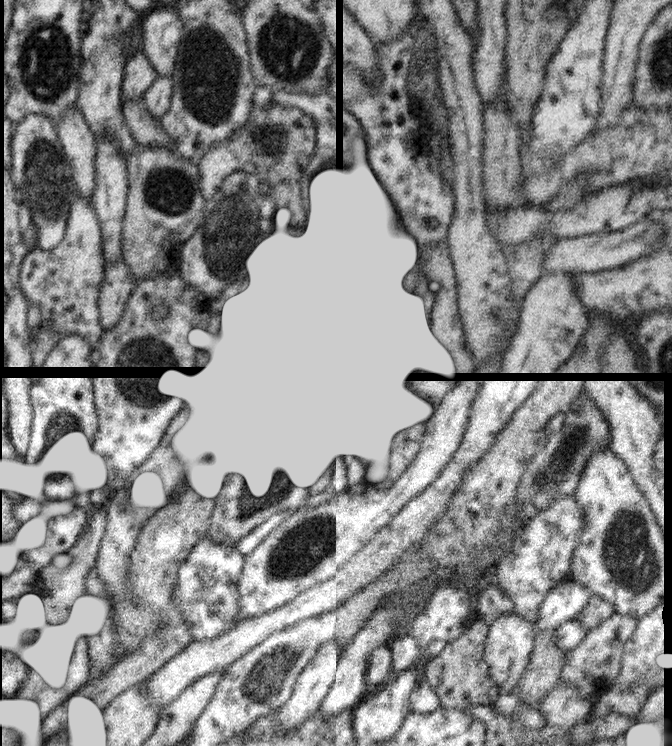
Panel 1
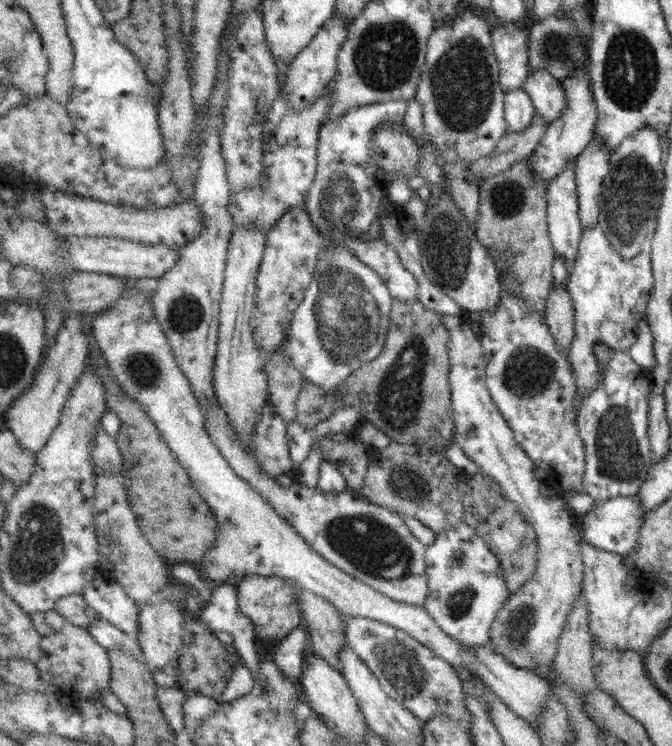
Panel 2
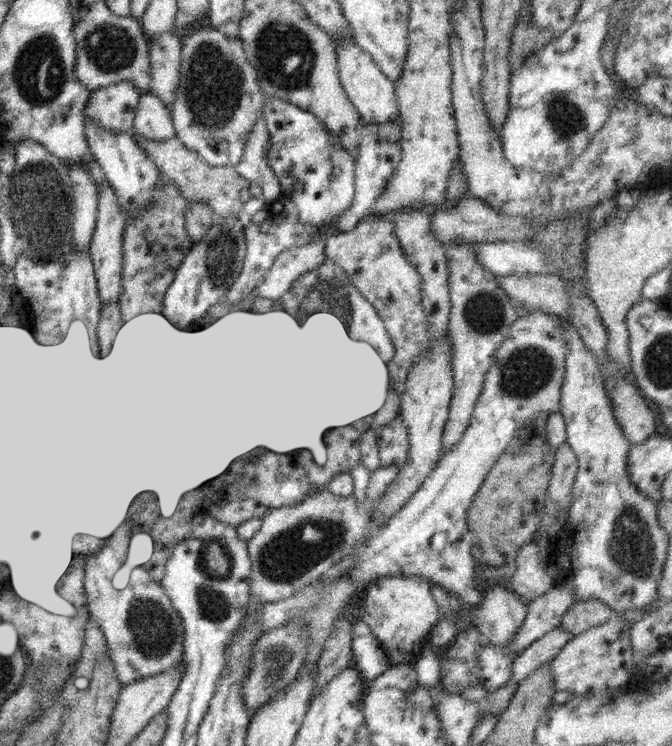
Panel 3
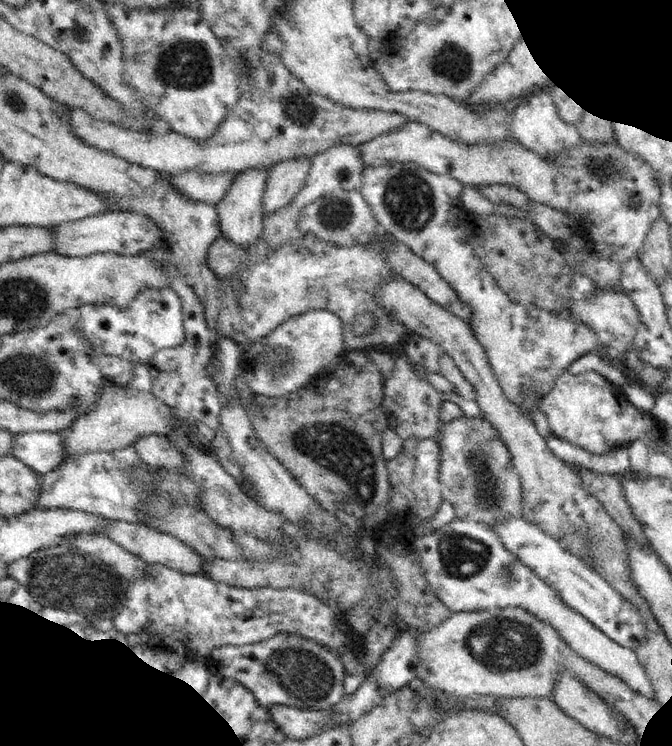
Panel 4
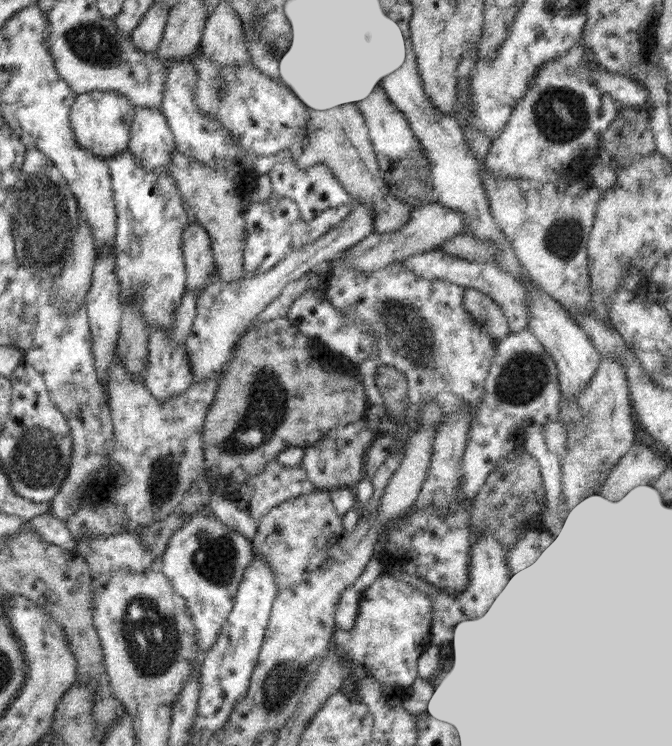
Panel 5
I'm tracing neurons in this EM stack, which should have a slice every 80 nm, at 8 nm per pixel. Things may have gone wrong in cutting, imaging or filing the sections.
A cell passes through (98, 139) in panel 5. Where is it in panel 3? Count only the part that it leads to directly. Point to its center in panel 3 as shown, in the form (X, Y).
(114, 107)

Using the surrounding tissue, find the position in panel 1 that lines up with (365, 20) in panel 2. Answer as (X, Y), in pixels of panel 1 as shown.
(309, 13)

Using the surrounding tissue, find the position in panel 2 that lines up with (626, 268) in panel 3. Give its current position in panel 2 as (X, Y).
(45, 268)

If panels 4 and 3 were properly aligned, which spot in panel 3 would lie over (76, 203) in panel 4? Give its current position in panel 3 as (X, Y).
(394, 68)

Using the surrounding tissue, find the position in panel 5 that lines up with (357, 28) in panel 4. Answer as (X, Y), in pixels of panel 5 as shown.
(663, 261)

